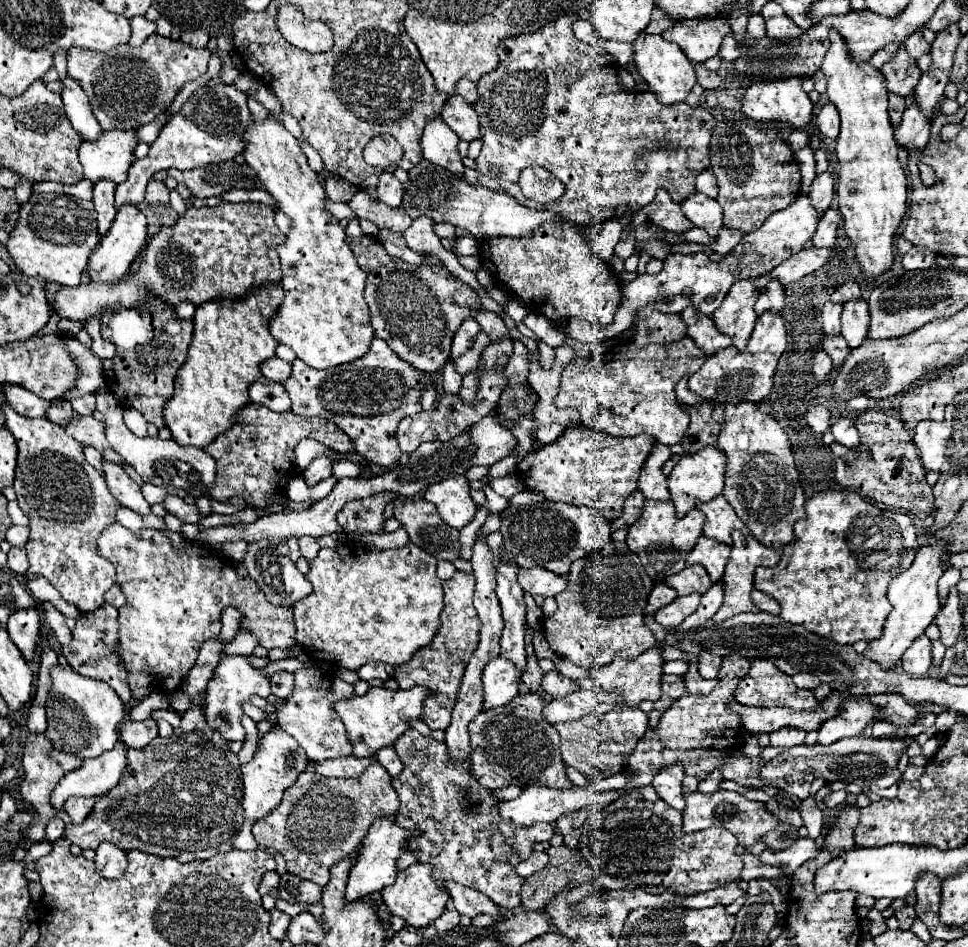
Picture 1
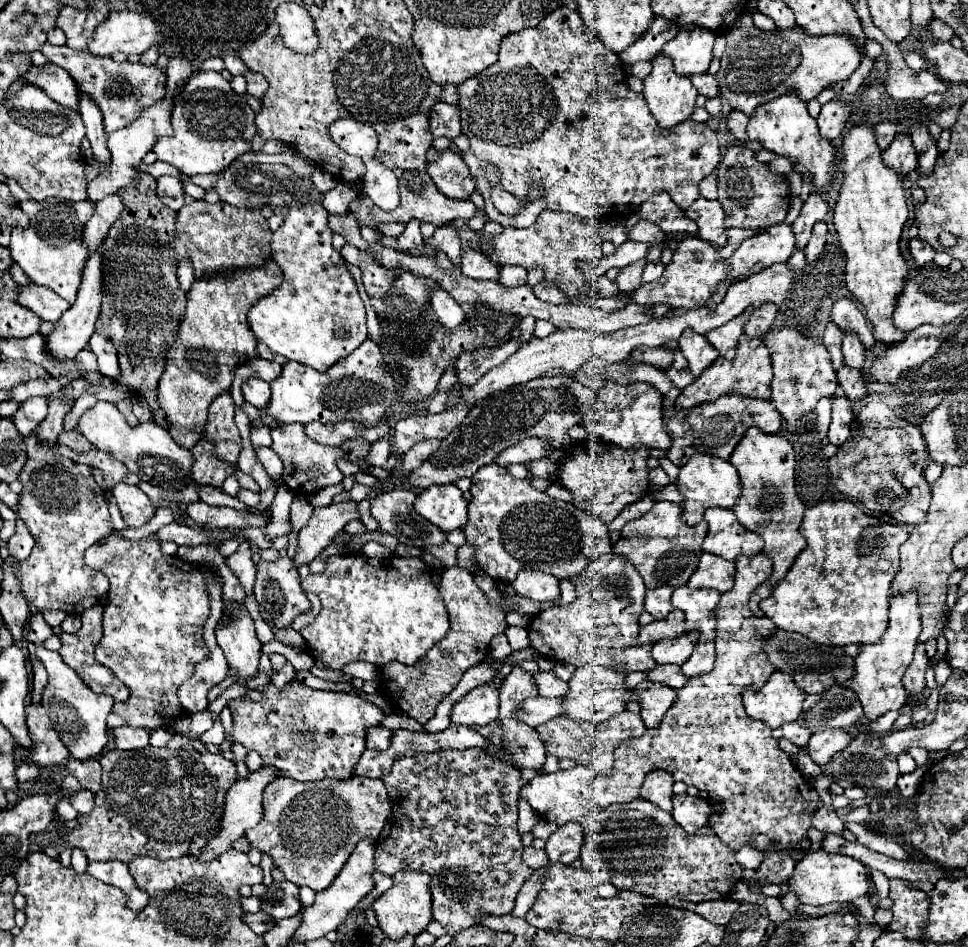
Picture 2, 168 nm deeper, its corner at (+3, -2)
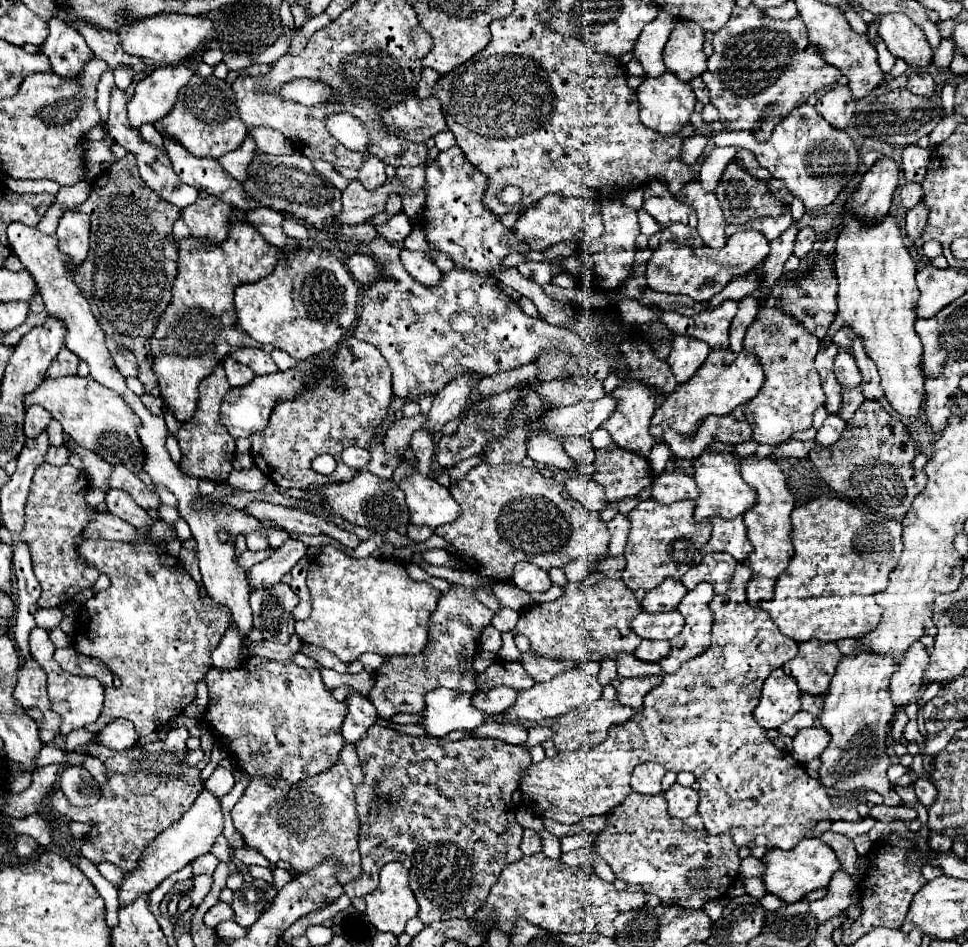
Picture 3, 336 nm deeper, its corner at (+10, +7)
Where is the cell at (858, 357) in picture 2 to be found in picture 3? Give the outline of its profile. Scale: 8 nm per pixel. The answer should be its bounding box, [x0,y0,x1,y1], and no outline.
[835,353,861,389]

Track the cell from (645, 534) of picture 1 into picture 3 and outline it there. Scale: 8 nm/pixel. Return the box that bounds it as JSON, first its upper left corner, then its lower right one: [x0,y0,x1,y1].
[621,499,711,591]

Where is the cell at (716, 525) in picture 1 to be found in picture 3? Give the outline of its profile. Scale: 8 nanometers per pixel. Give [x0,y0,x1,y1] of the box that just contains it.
[703,519,753,561]

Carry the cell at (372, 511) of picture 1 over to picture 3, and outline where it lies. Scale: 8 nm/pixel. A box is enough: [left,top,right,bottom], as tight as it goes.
[247,539,307,591]

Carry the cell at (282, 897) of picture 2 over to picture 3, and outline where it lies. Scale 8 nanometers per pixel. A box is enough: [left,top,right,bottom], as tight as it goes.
[231,879,277,927]

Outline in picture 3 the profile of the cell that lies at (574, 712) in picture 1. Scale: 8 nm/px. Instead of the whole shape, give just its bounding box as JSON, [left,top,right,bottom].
[471,687,517,715]

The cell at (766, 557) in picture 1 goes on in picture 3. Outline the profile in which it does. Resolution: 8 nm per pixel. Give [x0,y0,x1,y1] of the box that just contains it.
[519,563,866,849]

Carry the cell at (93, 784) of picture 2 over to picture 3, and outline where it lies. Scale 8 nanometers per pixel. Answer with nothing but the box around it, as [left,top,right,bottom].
[83,755,109,783]

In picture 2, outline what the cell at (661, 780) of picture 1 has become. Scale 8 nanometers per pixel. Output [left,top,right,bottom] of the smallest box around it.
[640,770,674,812]

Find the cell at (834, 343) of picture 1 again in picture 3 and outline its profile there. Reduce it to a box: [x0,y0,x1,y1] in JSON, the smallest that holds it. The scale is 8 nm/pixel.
[839,387,865,421]

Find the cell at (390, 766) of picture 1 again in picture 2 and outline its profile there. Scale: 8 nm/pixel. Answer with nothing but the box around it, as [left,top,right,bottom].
[366,726,392,750]

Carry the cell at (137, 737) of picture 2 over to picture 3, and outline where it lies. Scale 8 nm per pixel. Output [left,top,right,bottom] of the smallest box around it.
[95,721,137,751]

